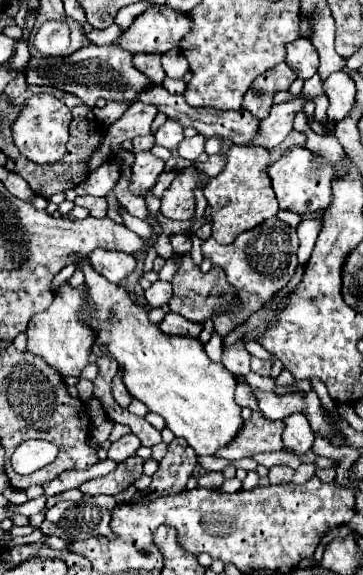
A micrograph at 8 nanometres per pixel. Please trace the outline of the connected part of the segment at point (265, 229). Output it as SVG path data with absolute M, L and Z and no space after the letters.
M272 217L258 227L240 233L232 245L220 245L214 237L210 237L202 243L202 253L212 261L212 265L224 269L224 273L228 275L228 283L236 289L238 295L238 303L232 305L228 313L212 319L216 333L224 339L236 327L246 323L250 315L262 309L294 277L298 267L298 237L294 227L280 221L278 217Z

